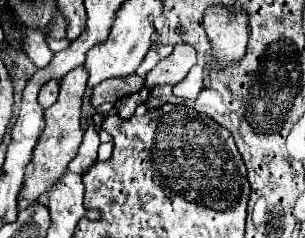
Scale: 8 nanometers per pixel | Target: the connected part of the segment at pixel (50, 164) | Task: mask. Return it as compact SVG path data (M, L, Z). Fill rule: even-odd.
M76 68L72 72L68 72L62 80L60 80L60 96L56 100L54 106L50 106L44 112L46 118L46 128L40 134L36 148L32 152L32 168L34 172L24 180L24 186L20 190L20 198L26 200L38 200L44 192L50 192L52 186L60 180L60 176L68 170L70 160L76 156L78 146L82 142L82 128L80 128L80 116L82 116L82 94L86 88L86 80L88 76L84 74L84 68Z

